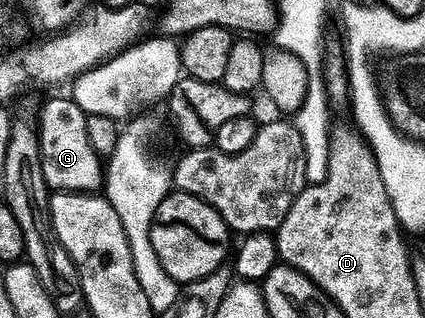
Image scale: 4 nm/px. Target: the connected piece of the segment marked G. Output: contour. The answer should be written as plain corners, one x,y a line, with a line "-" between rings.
73,99
50,101
42,109
42,118
36,121
38,148
42,154
42,174
47,186
60,193
94,193
104,185
104,161
93,149
88,135
88,115

